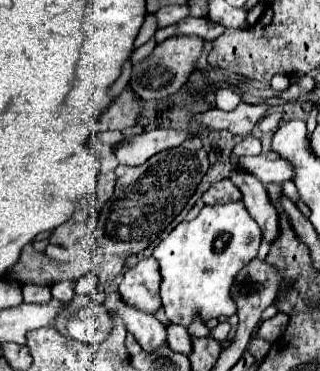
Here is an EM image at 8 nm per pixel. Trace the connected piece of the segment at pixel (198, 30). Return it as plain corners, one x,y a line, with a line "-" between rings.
187,17
177,25
157,29
155,41
163,43
167,37
173,37
173,35
197,35
201,39
217,39
223,31
225,27
219,23
213,23
209,17

